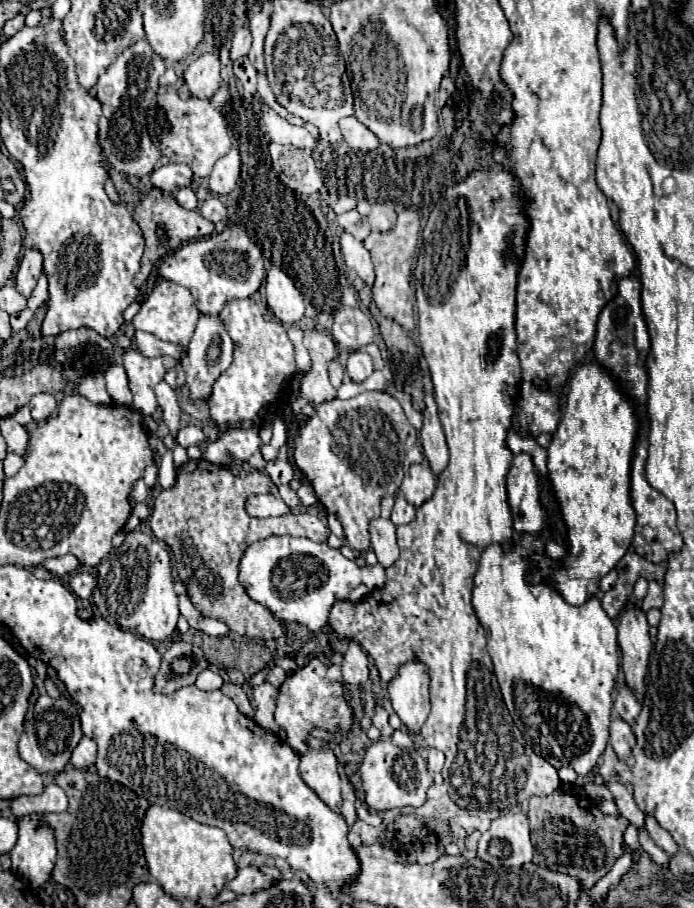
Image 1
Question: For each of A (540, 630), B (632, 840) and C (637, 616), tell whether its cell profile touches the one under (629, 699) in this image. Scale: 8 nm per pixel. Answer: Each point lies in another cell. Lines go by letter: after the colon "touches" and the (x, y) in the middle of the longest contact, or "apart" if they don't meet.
A: touches (613, 699)
B: apart
C: touches (632, 691)

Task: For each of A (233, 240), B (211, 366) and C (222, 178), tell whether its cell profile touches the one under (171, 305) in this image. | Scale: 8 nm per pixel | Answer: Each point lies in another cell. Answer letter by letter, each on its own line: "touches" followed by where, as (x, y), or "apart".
A: touches (186, 289)
B: touches (193, 333)
C: apart

